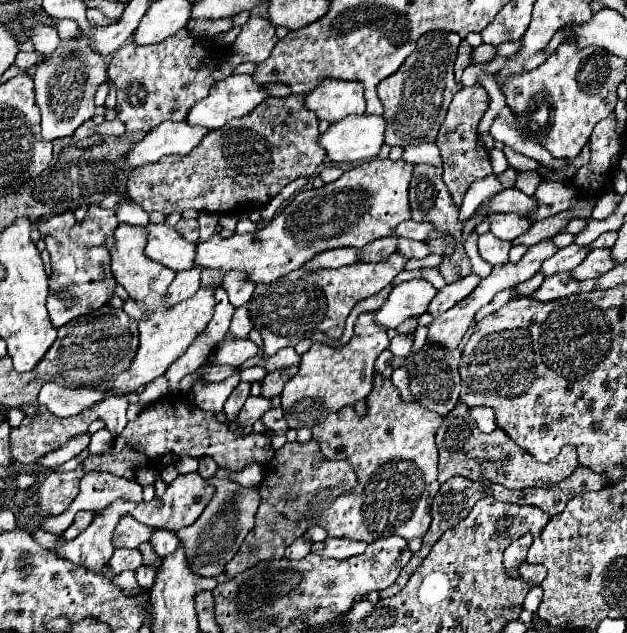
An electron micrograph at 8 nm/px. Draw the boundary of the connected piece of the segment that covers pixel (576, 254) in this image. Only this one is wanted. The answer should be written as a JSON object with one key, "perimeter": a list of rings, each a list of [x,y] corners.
{"perimeter":[[[569,245],[565,249],[559,249],[551,259],[547,259],[547,263],[543,263],[541,273],[549,277],[549,275],[553,275],[557,271],[571,271],[579,263],[583,263],[583,259],[589,253],[591,253],[589,247],[579,247],[579,245]]]}

